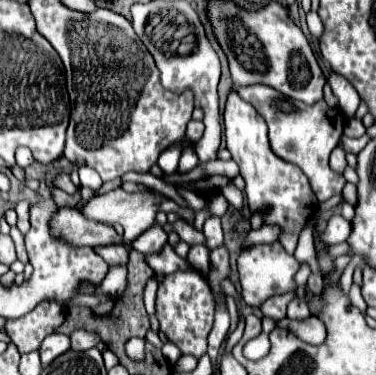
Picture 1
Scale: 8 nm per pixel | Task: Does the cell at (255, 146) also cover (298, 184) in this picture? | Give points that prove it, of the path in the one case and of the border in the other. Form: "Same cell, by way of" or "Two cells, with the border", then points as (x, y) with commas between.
Same cell, by way of (276, 183)

